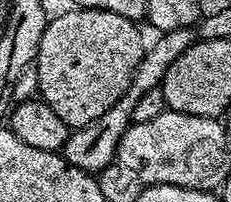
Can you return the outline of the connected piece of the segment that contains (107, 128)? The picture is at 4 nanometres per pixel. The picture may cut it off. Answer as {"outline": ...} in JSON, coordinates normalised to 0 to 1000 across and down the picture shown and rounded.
{"outline":[[[788,139],[706,158],[680,188],[684,198],[654,233],[645,218],[628,238],[597,356],[584,361],[580,396],[563,406],[558,441],[519,480],[519,500],[502,500],[502,520],[485,520],[485,540],[468,540],[468,559],[450,559],[450,579],[433,579],[398,619],[307,644],[277,733],[277,782],[290,807],[329,817],[351,847],[429,856],[424,847],[450,842],[472,807],[498,802],[511,698],[567,614],[571,535],[589,520],[593,485],[632,460],[641,441],[697,416],[745,302],[762,302],[762,282],[779,282],[779,262],[797,262],[844,213],[848,163],[835,139]]]}

